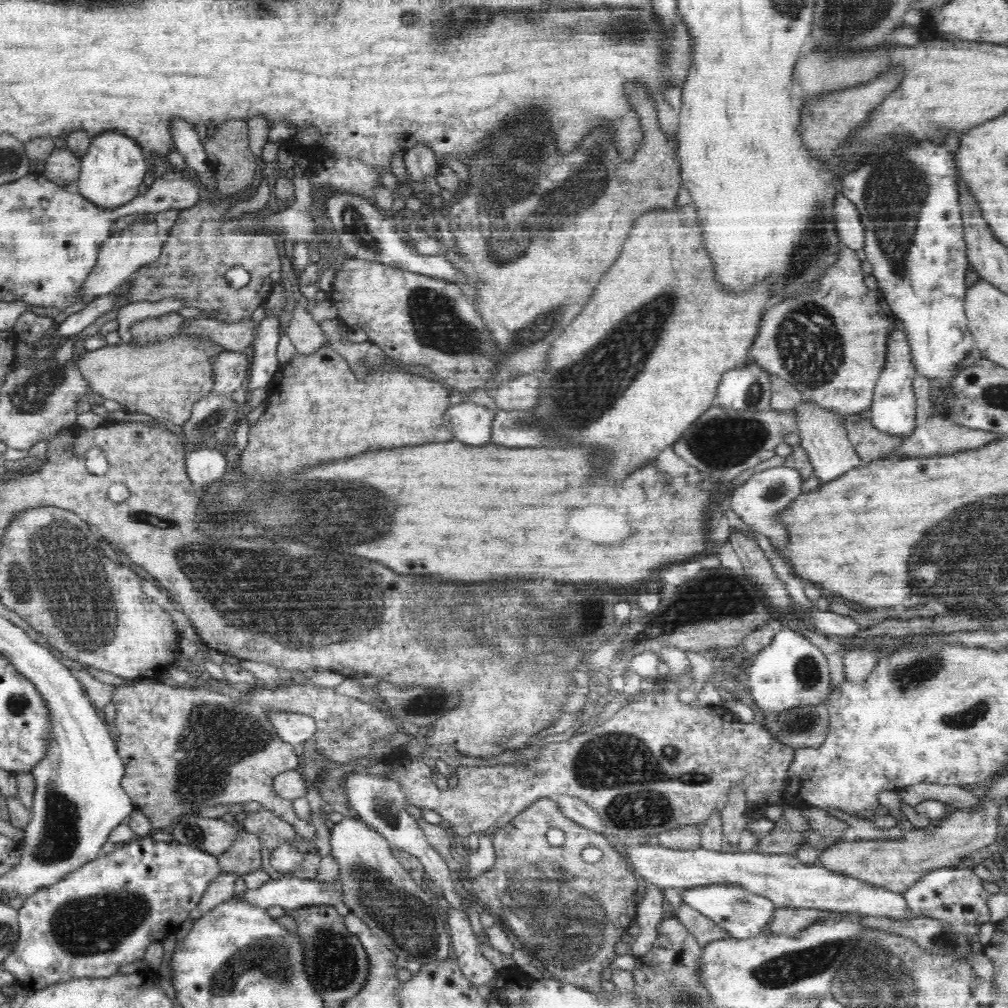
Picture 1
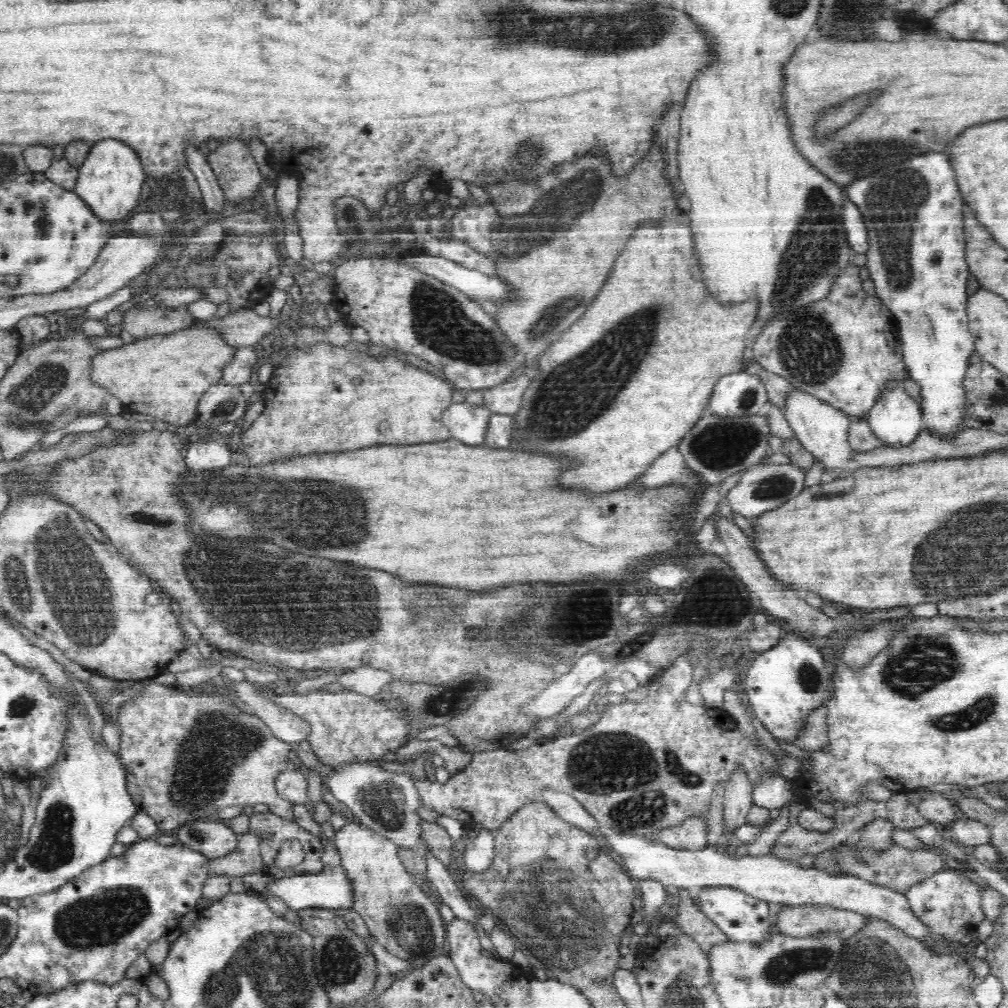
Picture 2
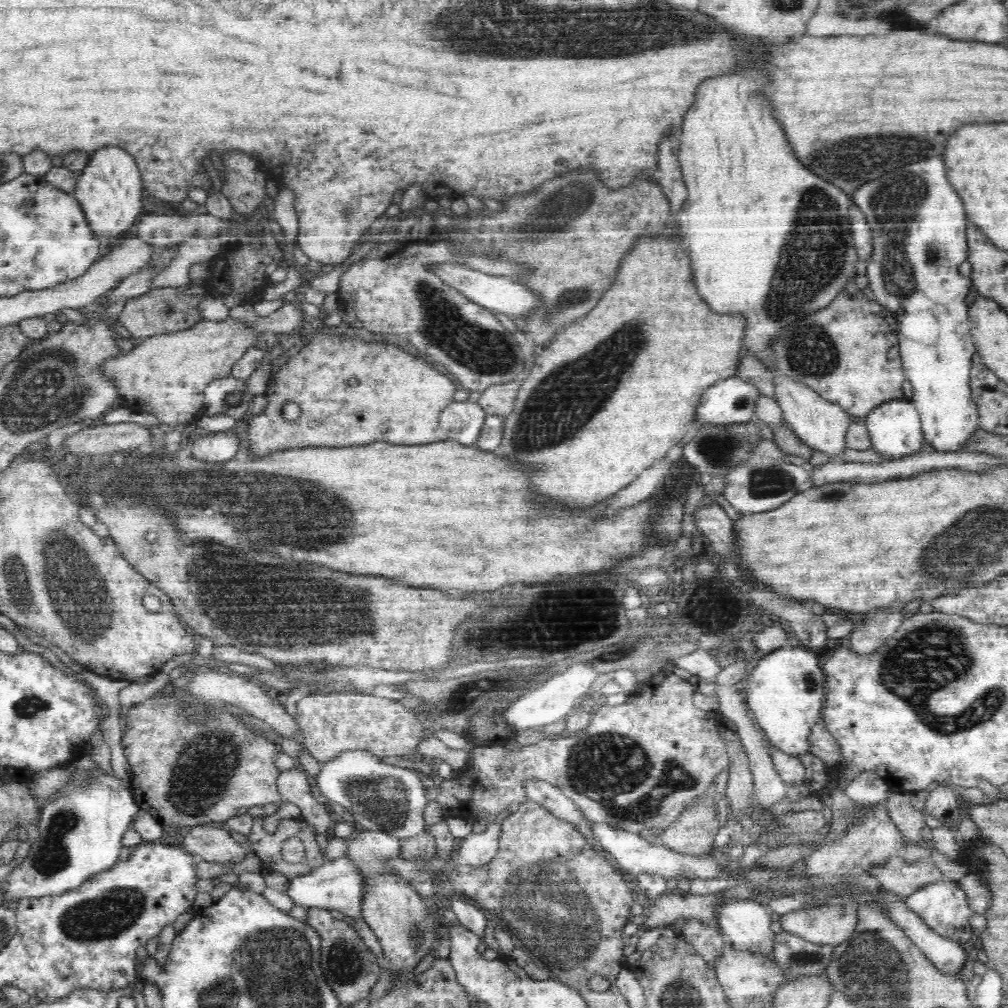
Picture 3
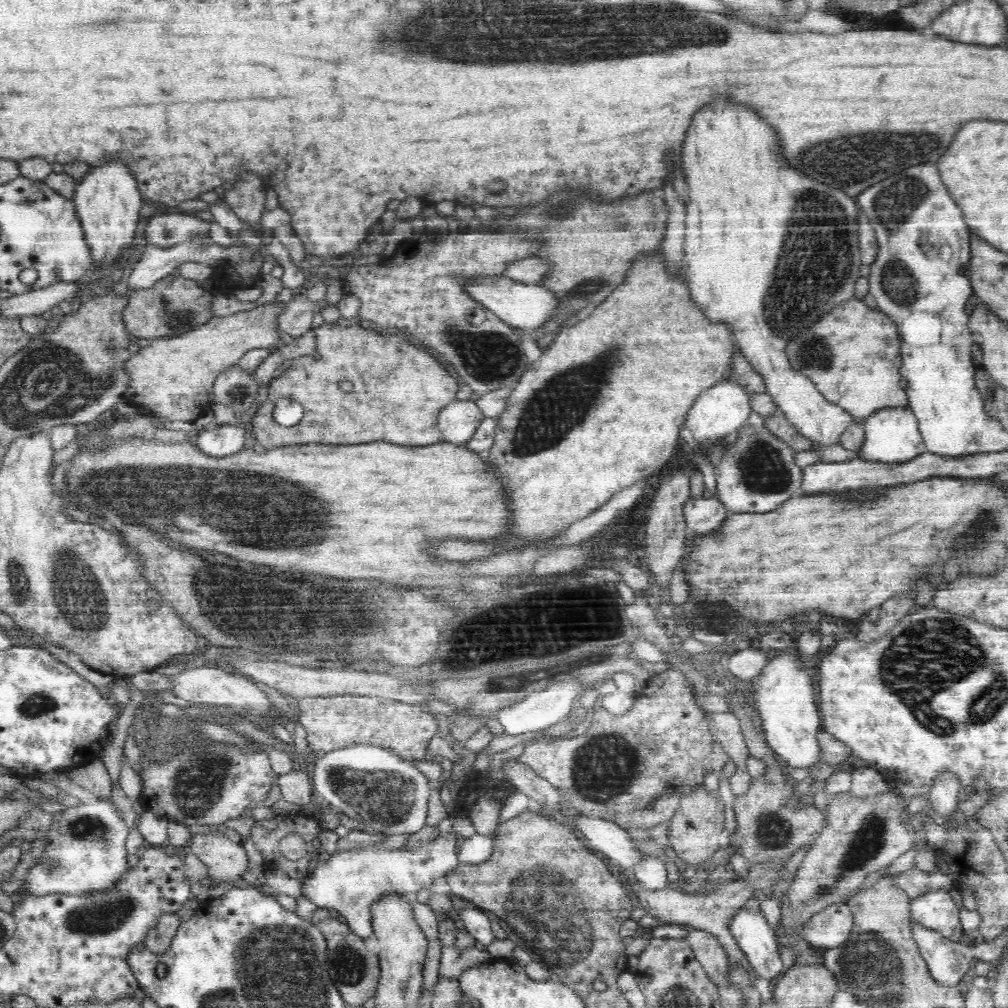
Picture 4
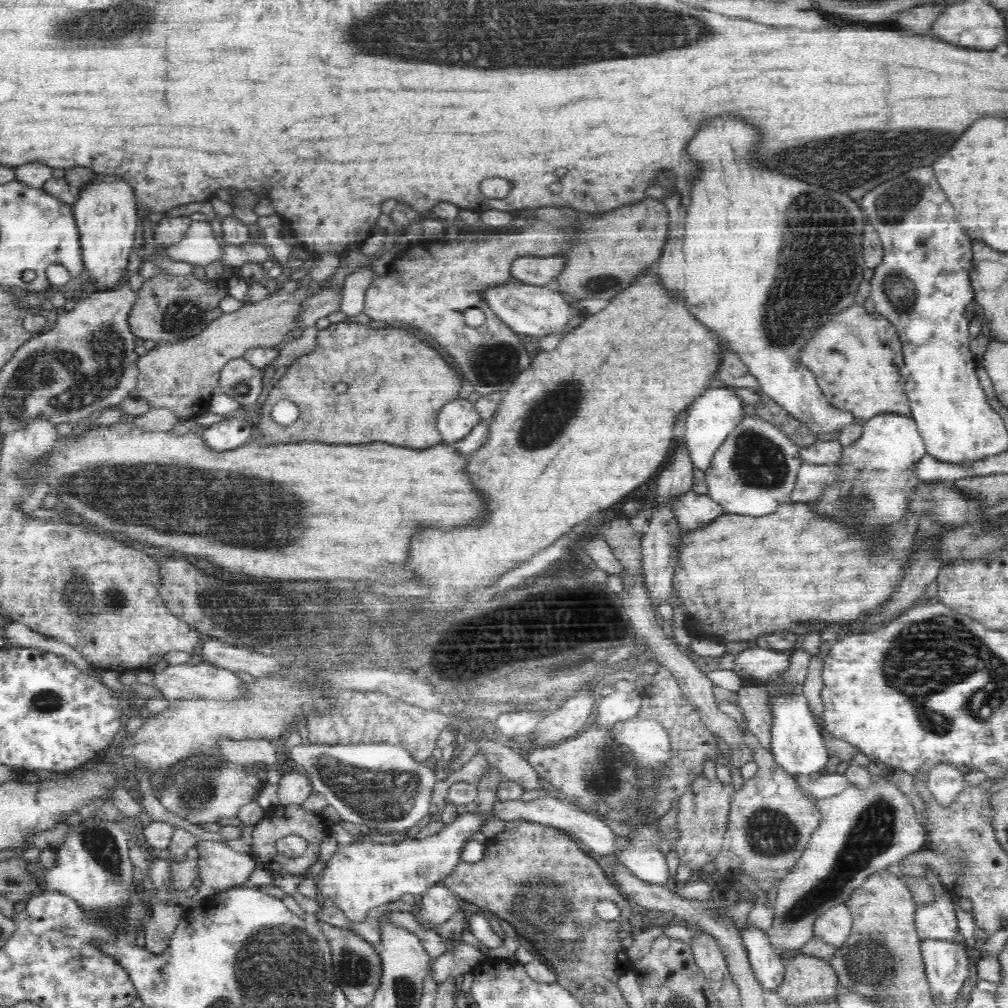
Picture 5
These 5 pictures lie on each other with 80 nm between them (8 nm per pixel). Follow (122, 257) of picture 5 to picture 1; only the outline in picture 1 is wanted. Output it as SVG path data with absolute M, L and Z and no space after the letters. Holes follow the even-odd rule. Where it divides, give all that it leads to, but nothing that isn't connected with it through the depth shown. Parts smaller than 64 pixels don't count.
M102 132L102 136L92 139L88 150L81 156L81 174L74 188L90 203L106 210L113 210L140 196L146 166L146 155L134 139L122 136L120 132Z

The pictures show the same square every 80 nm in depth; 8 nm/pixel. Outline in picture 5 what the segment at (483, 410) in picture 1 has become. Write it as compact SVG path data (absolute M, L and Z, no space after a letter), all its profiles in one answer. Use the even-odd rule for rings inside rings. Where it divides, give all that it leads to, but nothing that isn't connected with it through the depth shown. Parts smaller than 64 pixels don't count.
M456 399L446 403L438 413L436 422L442 433L442 444L452 445L462 438L466 438L482 417L474 404L468 399Z

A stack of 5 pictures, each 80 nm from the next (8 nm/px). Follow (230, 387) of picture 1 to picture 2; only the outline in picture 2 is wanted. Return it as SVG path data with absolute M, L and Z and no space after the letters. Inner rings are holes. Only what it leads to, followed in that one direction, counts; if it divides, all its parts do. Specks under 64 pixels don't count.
M257 346L238 349L222 369L220 381L232 386L248 382L258 362L258 349Z

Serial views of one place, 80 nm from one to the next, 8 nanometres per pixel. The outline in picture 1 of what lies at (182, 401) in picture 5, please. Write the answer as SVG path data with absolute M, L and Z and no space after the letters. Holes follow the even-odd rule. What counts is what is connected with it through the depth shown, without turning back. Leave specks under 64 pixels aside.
M178 334L154 345L120 343L86 351L77 368L95 394L116 400L121 409L149 414L166 425L182 426L189 419L194 403L212 391L211 360L222 351L225 348L212 340Z

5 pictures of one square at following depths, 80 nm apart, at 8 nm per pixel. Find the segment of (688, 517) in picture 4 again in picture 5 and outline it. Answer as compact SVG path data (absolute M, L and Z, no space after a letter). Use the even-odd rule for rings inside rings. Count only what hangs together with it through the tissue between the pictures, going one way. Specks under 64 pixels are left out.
M694 491L686 492L680 498L672 500L672 511L680 528L685 530L702 528L725 513L723 507L714 502L709 494L702 495Z

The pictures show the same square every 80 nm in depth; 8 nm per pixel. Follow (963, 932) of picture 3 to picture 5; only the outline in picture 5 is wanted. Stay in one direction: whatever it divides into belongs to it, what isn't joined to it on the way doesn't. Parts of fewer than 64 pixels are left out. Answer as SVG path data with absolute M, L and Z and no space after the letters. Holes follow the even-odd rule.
M938 894L933 903L917 906L915 927L918 940L934 939L954 942L958 936L958 921L954 902L948 894Z

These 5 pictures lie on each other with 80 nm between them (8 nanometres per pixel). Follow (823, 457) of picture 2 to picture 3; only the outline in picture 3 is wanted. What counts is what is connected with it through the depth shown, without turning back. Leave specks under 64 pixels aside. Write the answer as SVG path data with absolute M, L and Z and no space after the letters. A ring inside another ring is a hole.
M738 72L738 76L718 76L718 80L706 80L706 84L702 84L702 88L698 88L698 100L694 100L694 108L690 108L690 112L686 114L686 120L682 124L682 142L679 144L678 162L682 171L682 178L687 188L688 204L690 208L683 209L680 212L682 216L682 232L686 236L686 252L692 260L692 270L696 276L696 286L700 297L704 302L708 302L708 308L720 314L738 315L742 314L748 324L743 333L742 344L747 344L749 350L754 352L754 358L762 362L766 366L766 370L774 375L774 391L776 391L776 400L783 412L785 423L794 431L794 434L809 445L813 450L824 452L830 456L830 461L839 462L840 454L846 450L846 432L852 424L851 415L844 409L841 409L834 403L829 403L822 398L809 385L800 384L797 380L790 380L788 376L784 376L777 372L776 356L772 344L774 339L778 339L778 332L782 332L784 326L796 322L798 318L804 318L816 310L821 310L830 304L830 300L844 288L844 284L856 276L854 264L858 262L858 254L854 250L852 242L852 231L848 218L848 208L852 206L852 200L846 196L846 192L842 192L840 188L836 188L834 184L820 180L818 176L814 176L814 172L810 172L808 168L802 168L802 164L798 164L798 160L794 160L794 152L790 152L790 144L786 144L786 134L782 132L782 126L774 120L774 112L770 112L770 104L766 104L766 100L762 100L762 96L754 96L754 92L758 92L758 88L762 88L762 76L758 76L758 72Z

